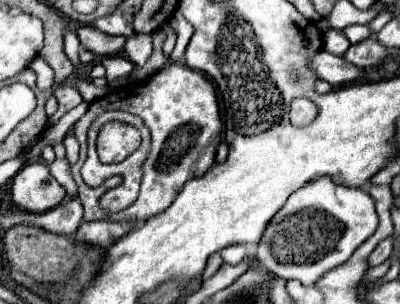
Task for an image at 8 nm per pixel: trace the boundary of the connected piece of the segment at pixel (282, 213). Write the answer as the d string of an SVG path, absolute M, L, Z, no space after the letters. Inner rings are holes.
M322 176L290 194L286 204L272 216L258 242L256 258L268 272L310 286L324 276L324 272L344 264L352 252L374 234L376 226L378 216L368 192L334 184Z

